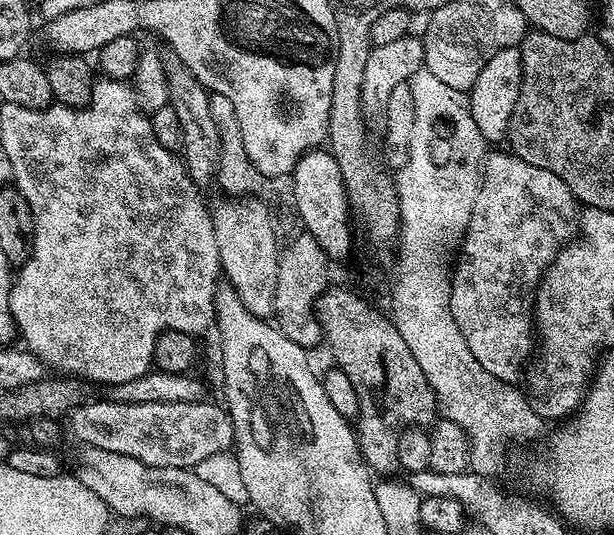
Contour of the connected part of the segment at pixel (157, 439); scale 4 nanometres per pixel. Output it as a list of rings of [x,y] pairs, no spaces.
[[[103,397],[100,403],[84,401],[66,416],[80,444],[124,454],[147,466],[173,466],[195,469],[207,457],[230,452],[235,430],[226,406],[198,403],[113,403]]]

